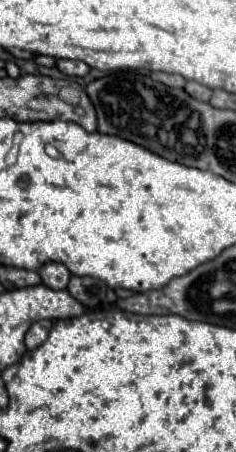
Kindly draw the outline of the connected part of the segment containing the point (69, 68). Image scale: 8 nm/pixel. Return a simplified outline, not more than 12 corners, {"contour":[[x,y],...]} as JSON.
{"contour":[[58,59],[58,69],[70,77],[84,77],[90,67],[82,61]]}

